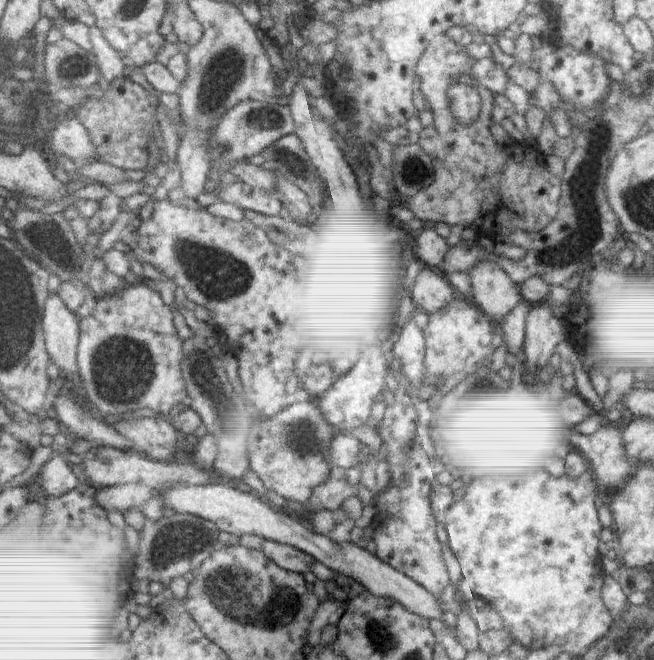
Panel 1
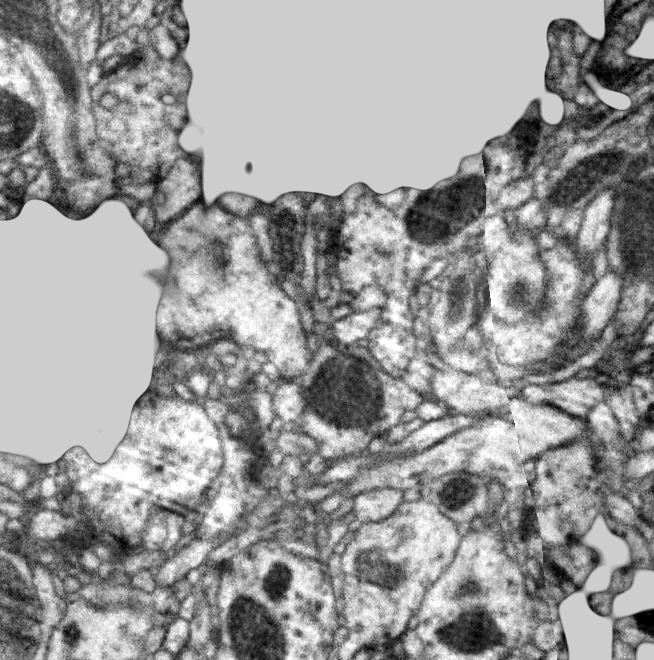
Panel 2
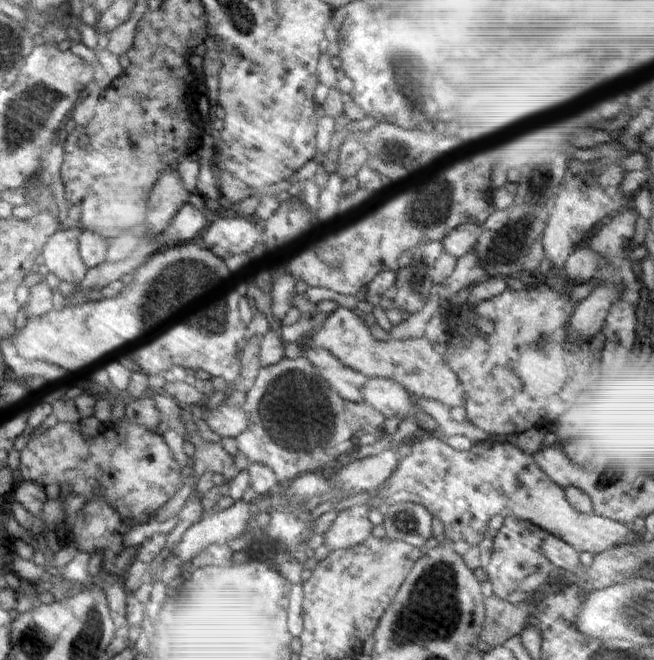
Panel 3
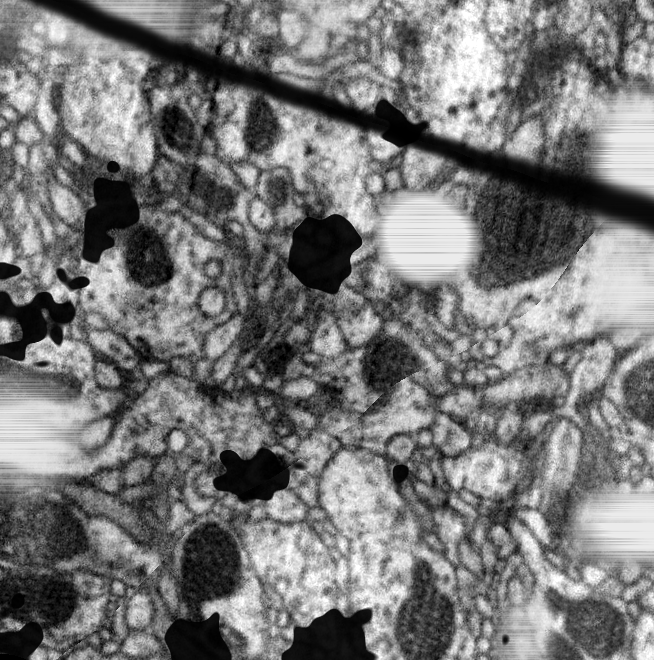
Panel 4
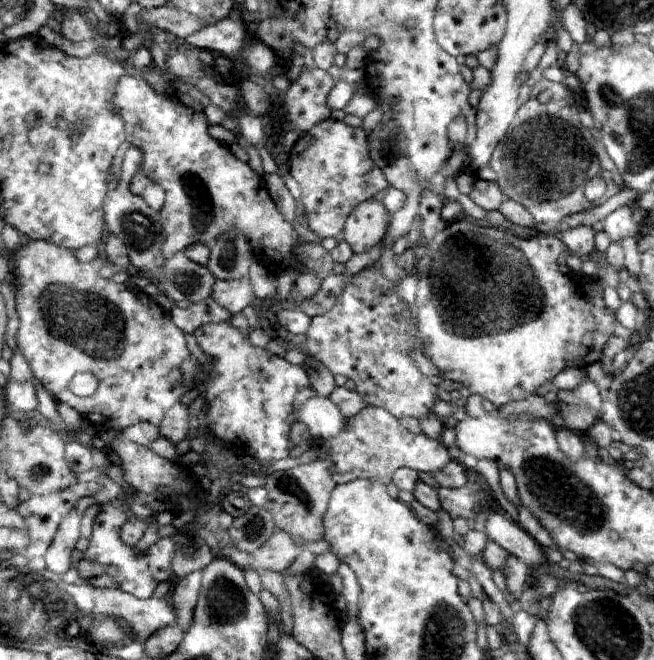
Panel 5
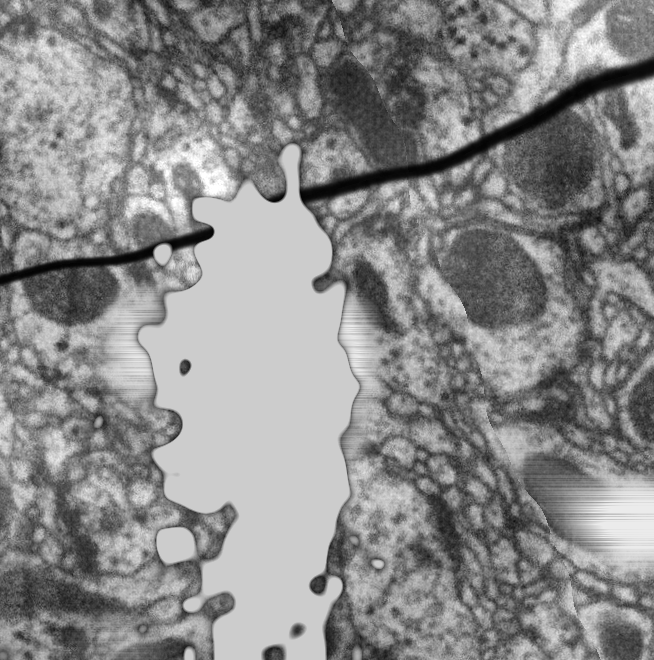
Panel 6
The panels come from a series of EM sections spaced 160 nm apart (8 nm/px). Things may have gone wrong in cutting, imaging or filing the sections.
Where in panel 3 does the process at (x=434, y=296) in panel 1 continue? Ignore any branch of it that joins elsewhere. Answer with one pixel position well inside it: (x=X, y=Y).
(x=236, y=236)

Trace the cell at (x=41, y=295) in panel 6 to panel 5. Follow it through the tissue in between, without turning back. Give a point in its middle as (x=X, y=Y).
(x=72, y=321)

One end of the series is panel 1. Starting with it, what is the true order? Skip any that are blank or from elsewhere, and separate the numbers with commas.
1, 2, 3, 4, 5, 6

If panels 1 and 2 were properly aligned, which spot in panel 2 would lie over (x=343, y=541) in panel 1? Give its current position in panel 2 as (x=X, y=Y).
(x=311, y=495)

